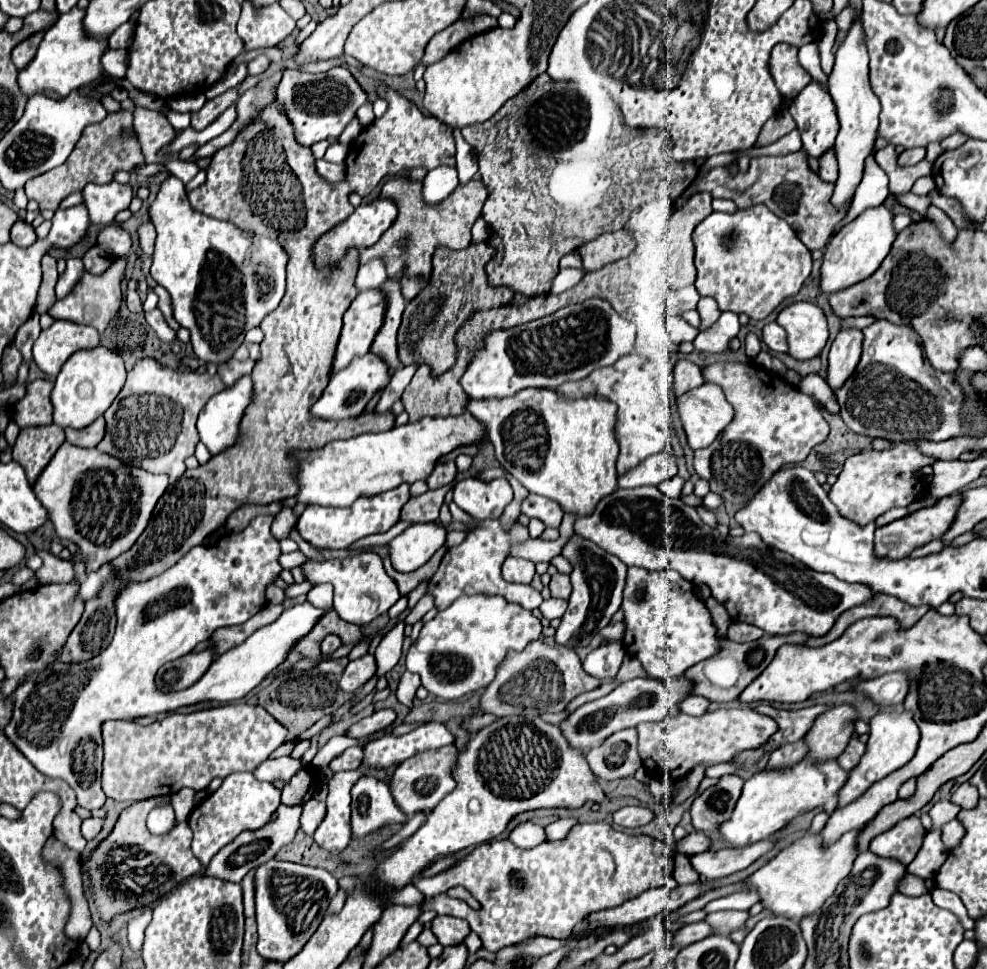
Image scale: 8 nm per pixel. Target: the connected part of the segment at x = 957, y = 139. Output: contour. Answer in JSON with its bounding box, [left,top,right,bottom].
[941,133,967,149]

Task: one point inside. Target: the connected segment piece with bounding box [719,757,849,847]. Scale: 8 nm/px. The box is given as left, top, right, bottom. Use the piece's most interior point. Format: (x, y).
(770, 798)

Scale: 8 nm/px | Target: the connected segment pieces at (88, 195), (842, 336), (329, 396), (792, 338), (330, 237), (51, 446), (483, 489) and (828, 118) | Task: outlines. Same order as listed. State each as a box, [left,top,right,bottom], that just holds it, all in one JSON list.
[[83,181,133,225],[827,329,861,389],[311,351,391,419],[777,303,827,361],[315,197,397,267],[13,425,65,485],[453,477,513,519],[791,81,837,159]]

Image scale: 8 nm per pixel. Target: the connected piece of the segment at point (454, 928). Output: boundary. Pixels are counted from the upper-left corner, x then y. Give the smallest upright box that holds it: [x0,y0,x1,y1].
[431,915,471,947]

